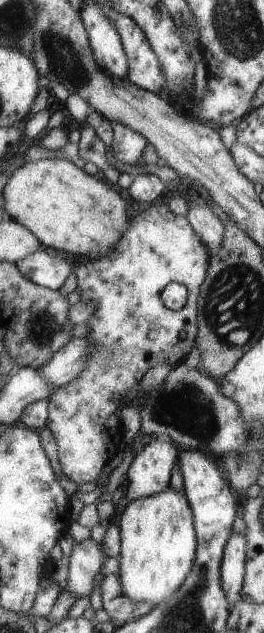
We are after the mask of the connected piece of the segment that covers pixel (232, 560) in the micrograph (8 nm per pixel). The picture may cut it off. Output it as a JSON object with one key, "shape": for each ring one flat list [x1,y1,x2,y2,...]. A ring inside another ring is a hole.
{"shape":[[234,533,229,544,225,547,222,560,222,587,226,590,226,597,230,601,230,609,236,607,238,601,243,600,242,590,246,573,247,537]]}

